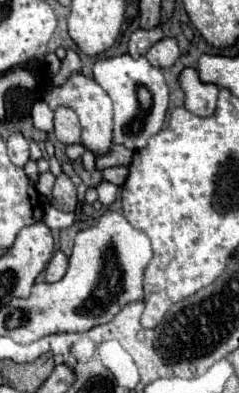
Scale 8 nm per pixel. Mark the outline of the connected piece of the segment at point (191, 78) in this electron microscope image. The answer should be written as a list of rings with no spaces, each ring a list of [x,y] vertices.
[[[185,67],[179,75],[179,85],[185,91],[185,107],[195,115],[213,115],[217,103],[217,85],[203,83],[197,69]]]

